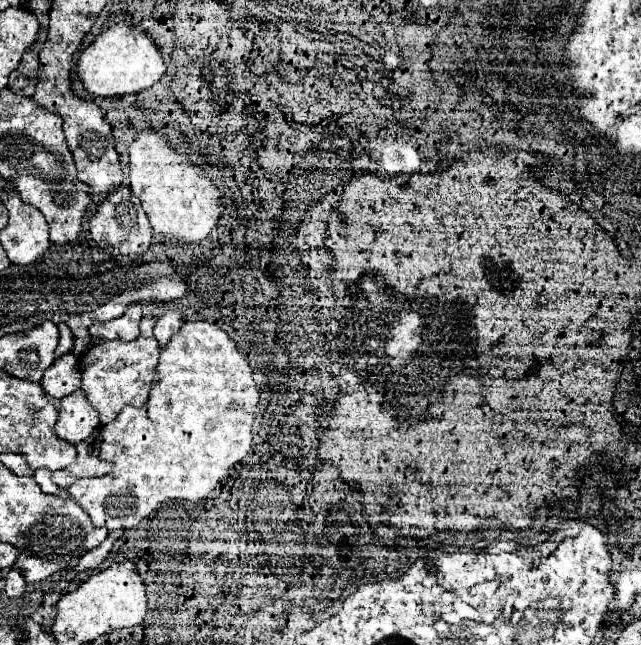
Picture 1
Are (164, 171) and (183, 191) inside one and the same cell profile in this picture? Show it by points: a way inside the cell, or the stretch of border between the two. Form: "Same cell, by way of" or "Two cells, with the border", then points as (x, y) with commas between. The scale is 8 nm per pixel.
Same cell, by way of (174, 180)

